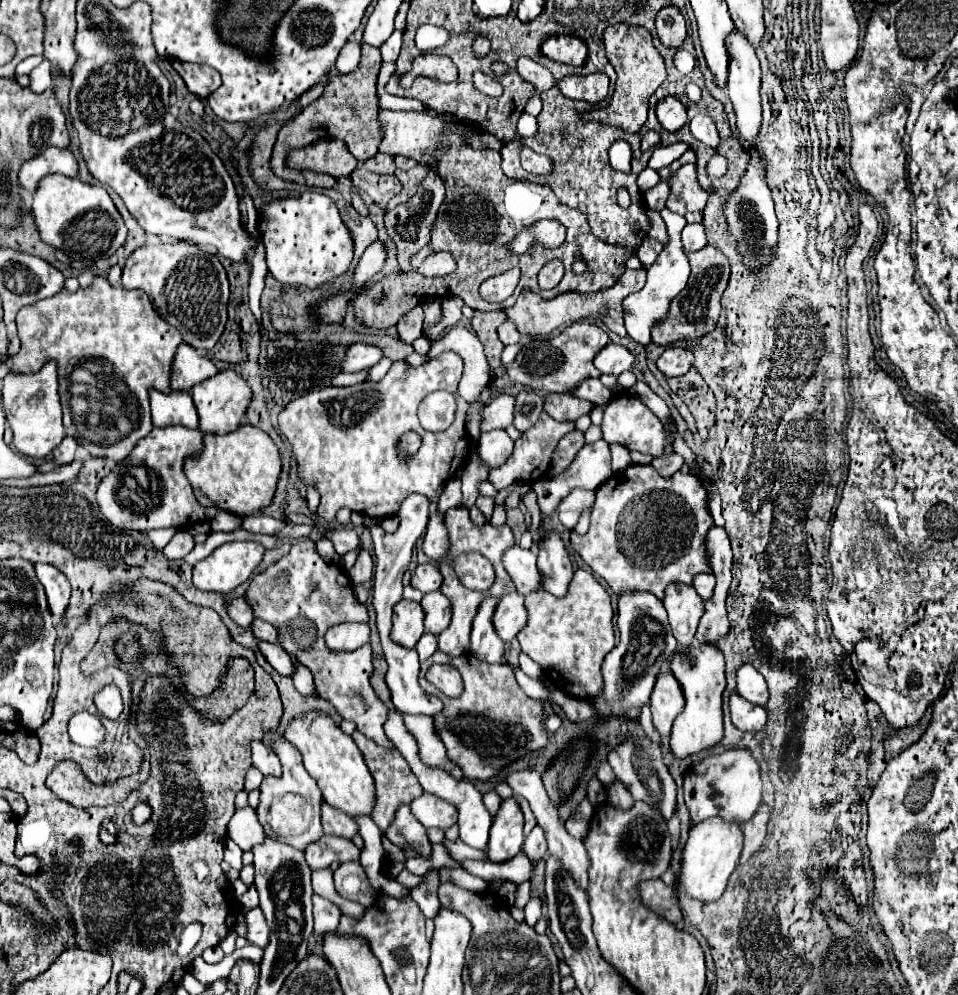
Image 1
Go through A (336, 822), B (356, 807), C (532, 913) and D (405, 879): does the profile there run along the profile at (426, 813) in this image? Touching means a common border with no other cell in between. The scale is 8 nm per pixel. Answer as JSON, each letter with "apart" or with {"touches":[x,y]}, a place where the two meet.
{"A":"apart","B":"apart","C":"apart","D":"apart"}

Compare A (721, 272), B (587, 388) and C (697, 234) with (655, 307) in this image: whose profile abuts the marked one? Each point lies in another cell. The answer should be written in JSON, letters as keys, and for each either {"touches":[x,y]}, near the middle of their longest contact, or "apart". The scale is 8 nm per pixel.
{"A":{"touches":[674,298]},"B":"apart","C":{"touches":[681,239]}}

